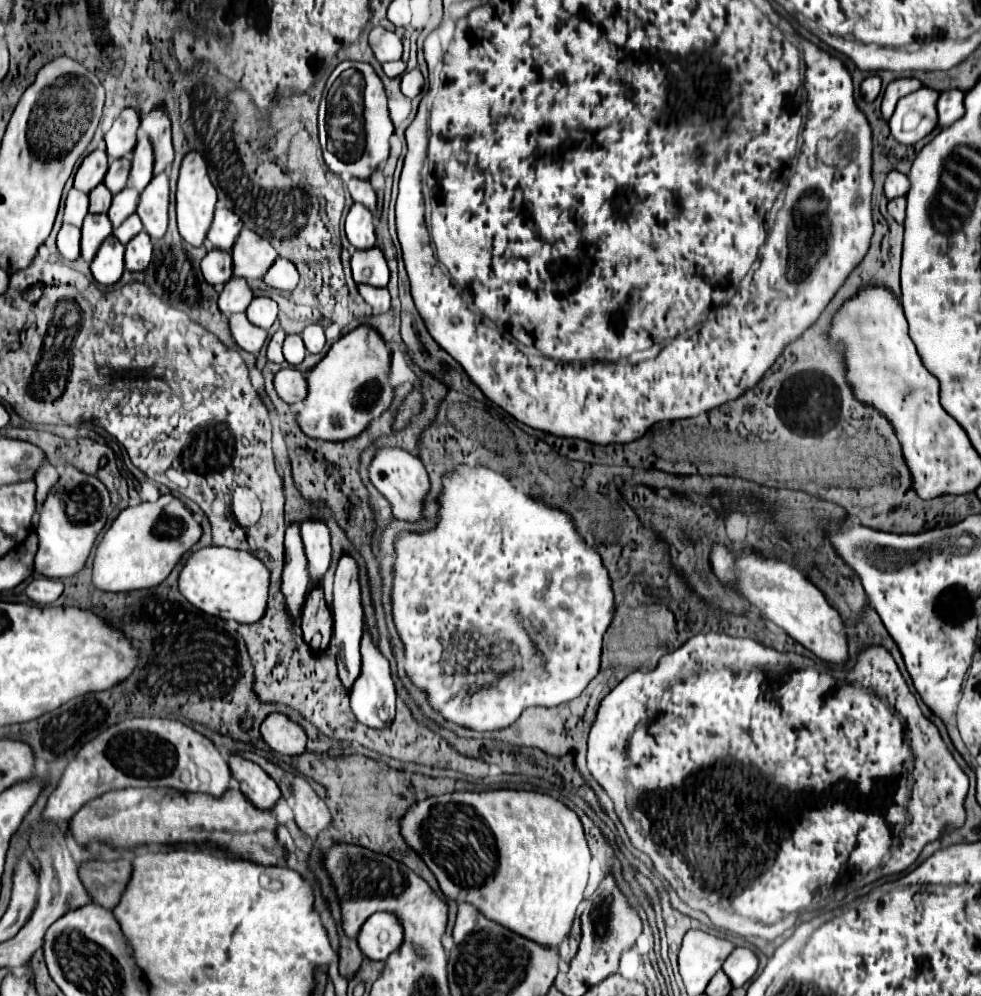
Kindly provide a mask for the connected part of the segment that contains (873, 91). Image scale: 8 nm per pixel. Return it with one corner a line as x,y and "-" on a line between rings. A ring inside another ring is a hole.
872,75
872,77
868,77
868,79
864,79
864,83
862,83
862,95
864,95
864,99
868,101
868,103
872,103
876,97
878,97
878,93
880,93
880,87
882,87
882,81
880,81
880,77
878,75

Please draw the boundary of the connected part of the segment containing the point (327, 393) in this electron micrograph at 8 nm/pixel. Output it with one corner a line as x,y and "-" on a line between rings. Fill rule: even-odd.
360,325
330,347
326,357
306,373
308,381
296,367
286,367
276,373
274,387
280,399
290,403
292,411
298,413
298,423
306,435
326,441
346,441
362,433
374,417
380,417
390,409
394,399
394,387
390,387
390,365
392,355
384,337
368,325

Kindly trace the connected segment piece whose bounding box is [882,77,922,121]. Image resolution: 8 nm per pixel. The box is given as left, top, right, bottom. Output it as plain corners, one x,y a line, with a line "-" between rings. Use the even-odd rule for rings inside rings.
914,77
894,79
894,81
886,87
886,93
884,93
884,99
882,99
882,115
884,115
884,119
888,121
888,119
892,117
896,103
898,103
904,95
908,95
908,93
912,93
912,91
916,91
916,89
920,89
920,87
922,87
920,81
914,79

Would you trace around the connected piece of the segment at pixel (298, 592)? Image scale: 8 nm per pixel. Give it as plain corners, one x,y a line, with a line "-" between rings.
300,523
286,527
286,565
282,575
282,593
286,597
286,609
296,619
308,593
308,559
304,559
304,545
300,541

